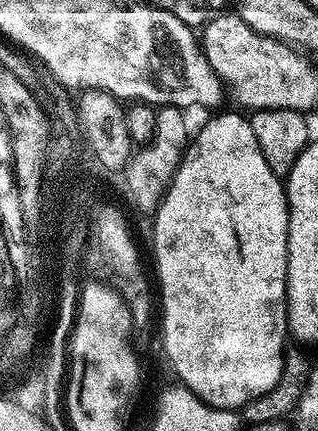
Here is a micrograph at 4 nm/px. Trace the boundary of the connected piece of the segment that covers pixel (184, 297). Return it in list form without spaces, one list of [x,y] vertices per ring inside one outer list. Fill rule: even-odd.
[[[214,114],[207,121],[207,125],[203,126],[202,131],[191,139],[193,147],[184,148],[183,158],[178,162],[177,171],[173,175],[173,182],[165,192],[163,199],[165,207],[159,209],[158,218],[159,279],[166,291],[164,315],[167,317],[167,347],[173,354],[173,362],[177,364],[181,375],[191,384],[191,391],[194,391],[209,407],[226,409],[244,407],[247,401],[267,393],[267,389],[271,389],[271,385],[279,381],[287,346],[285,278],[289,260],[287,253],[289,197],[286,184],[271,169],[271,165],[267,165],[267,157],[263,157],[263,149],[259,149],[259,141],[255,141],[255,133],[251,133],[248,118],[244,114],[241,115]]]

